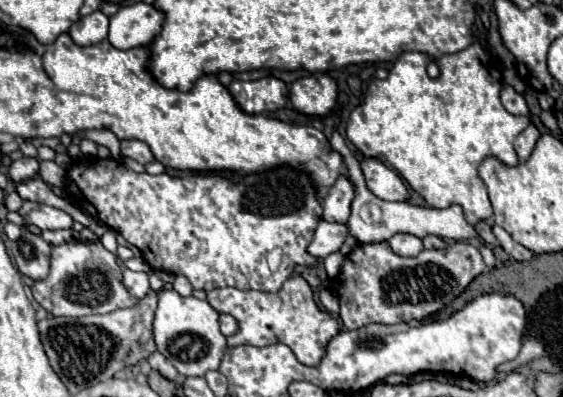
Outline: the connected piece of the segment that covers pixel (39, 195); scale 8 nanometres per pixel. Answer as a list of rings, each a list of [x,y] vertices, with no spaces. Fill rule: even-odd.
[[[32,178],[32,180],[16,184],[16,192],[20,194],[22,200],[40,202],[40,204],[48,204],[48,206],[64,210],[66,214],[70,214],[82,226],[90,226],[90,222],[92,222],[92,218],[84,210],[74,206],[74,202],[70,202],[68,198],[58,198],[42,178]]]

